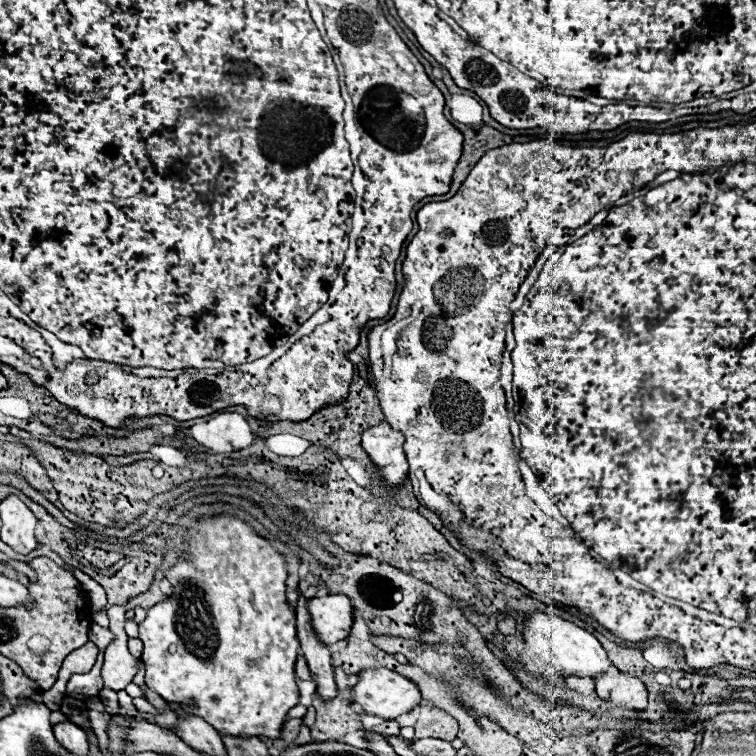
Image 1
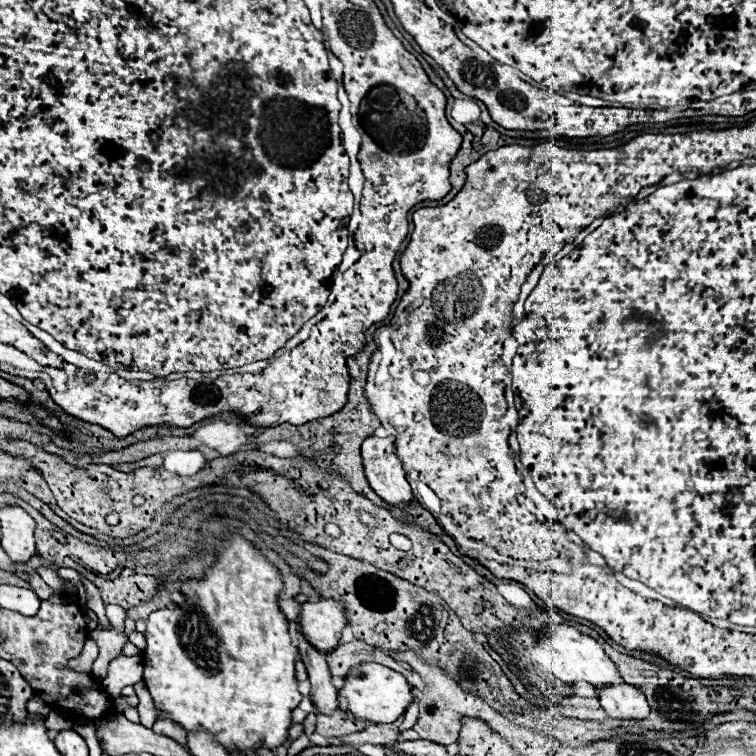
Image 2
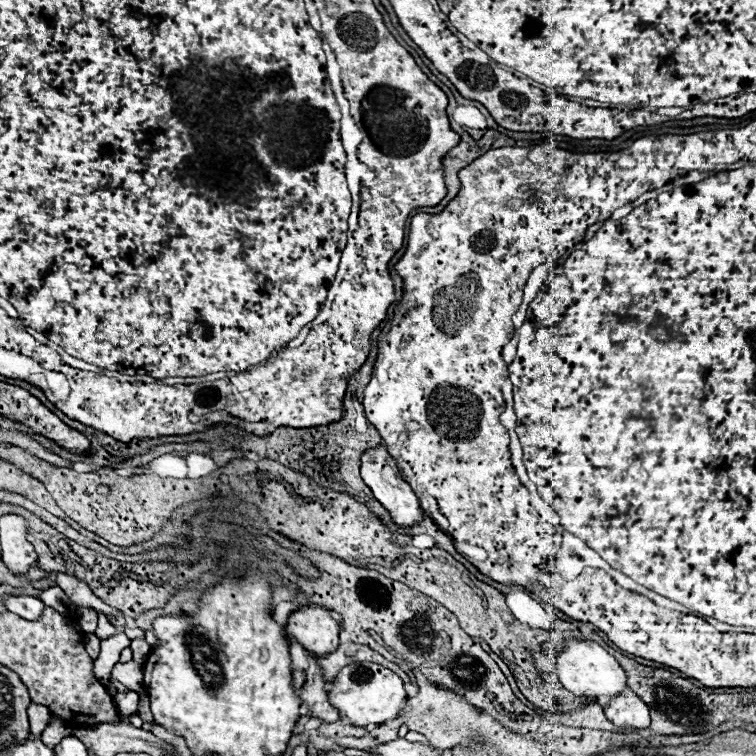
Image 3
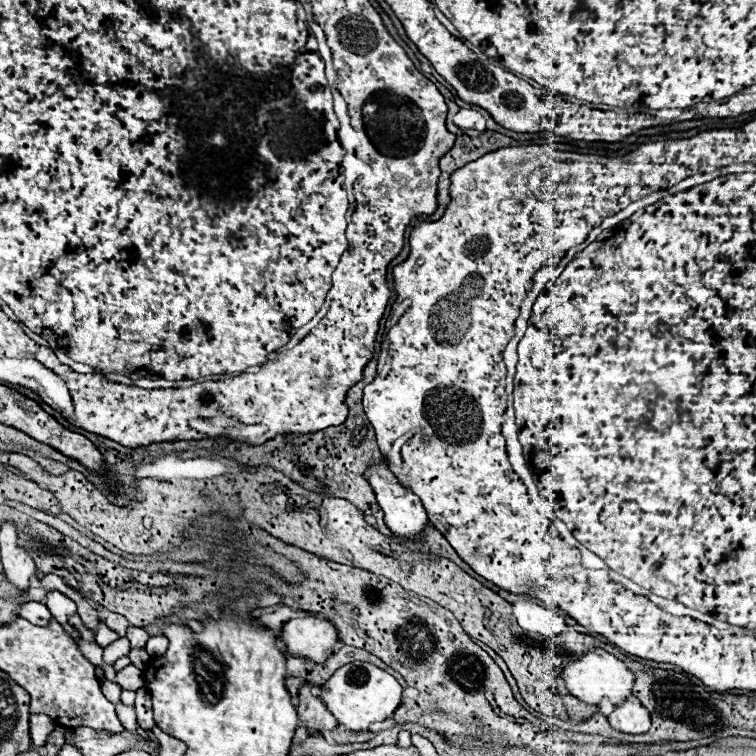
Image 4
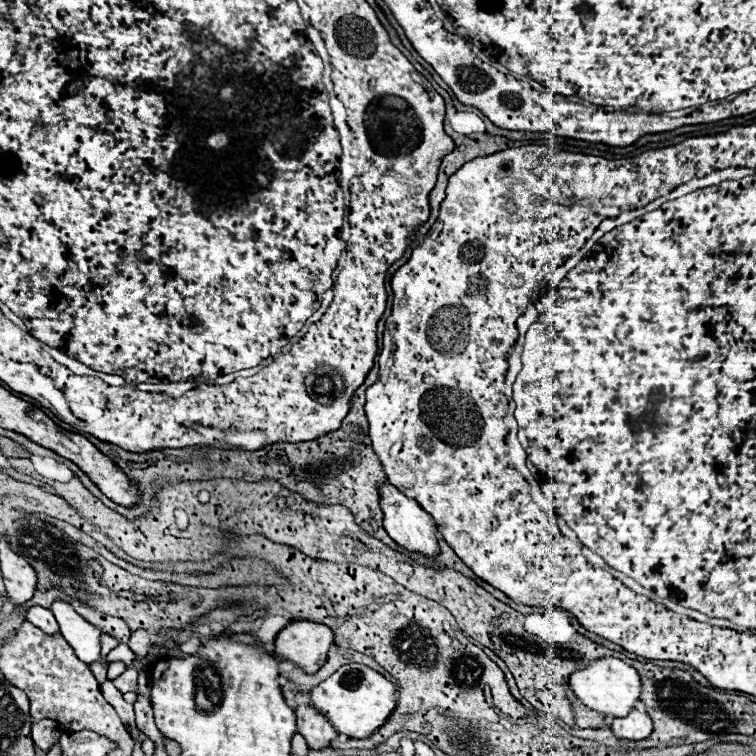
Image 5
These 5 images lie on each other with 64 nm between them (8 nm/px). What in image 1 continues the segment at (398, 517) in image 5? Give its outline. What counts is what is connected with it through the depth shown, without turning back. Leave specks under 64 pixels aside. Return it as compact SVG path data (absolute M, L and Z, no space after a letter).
M388 420L370 426L362 432L362 448L368 452L372 462L380 466L384 486L402 484L408 472L408 460L404 454L404 436L394 430Z

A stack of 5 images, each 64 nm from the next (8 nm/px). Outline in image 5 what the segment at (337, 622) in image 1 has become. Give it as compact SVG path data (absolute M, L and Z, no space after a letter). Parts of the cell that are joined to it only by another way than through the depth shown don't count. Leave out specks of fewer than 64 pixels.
M296 620L276 636L274 654L280 660L290 660L312 674L326 662L332 644L334 632L326 624Z

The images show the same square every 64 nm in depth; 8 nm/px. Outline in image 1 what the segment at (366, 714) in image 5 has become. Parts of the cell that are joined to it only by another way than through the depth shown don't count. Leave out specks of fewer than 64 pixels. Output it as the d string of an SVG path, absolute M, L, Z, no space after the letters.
M366 668L352 688L352 702L358 702L366 714L396 720L420 704L422 696L414 682L388 668Z

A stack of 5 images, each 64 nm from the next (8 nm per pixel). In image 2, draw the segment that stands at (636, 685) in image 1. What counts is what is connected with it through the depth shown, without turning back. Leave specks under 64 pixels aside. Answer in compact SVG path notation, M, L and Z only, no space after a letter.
M610 684L600 688L598 692L602 708L608 712L612 718L634 718L642 720L648 716L650 706L646 702L646 696L642 694L640 688L632 684Z

